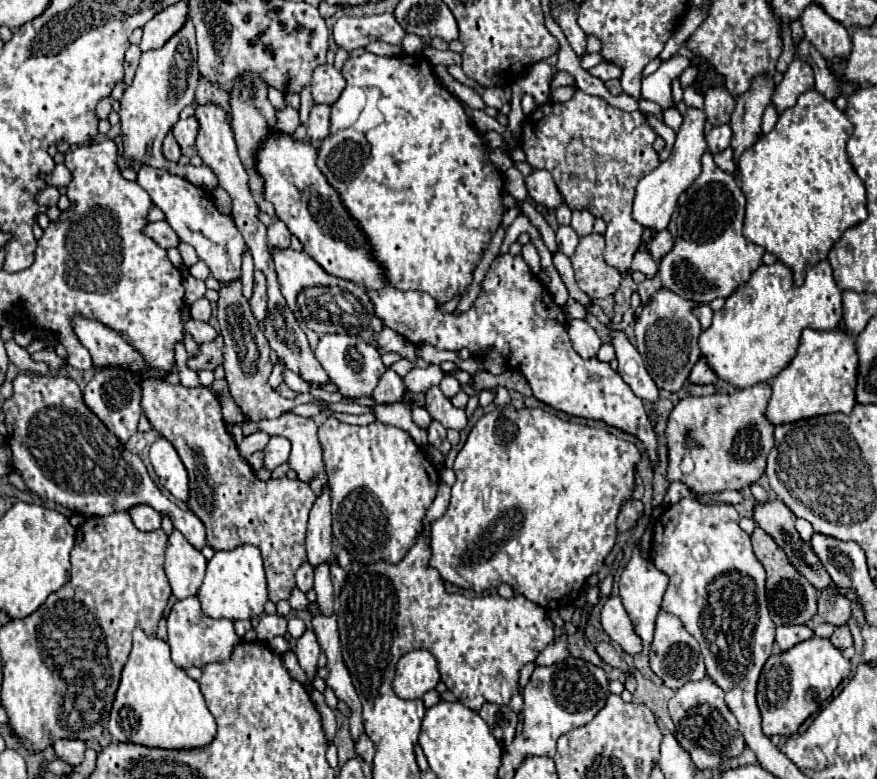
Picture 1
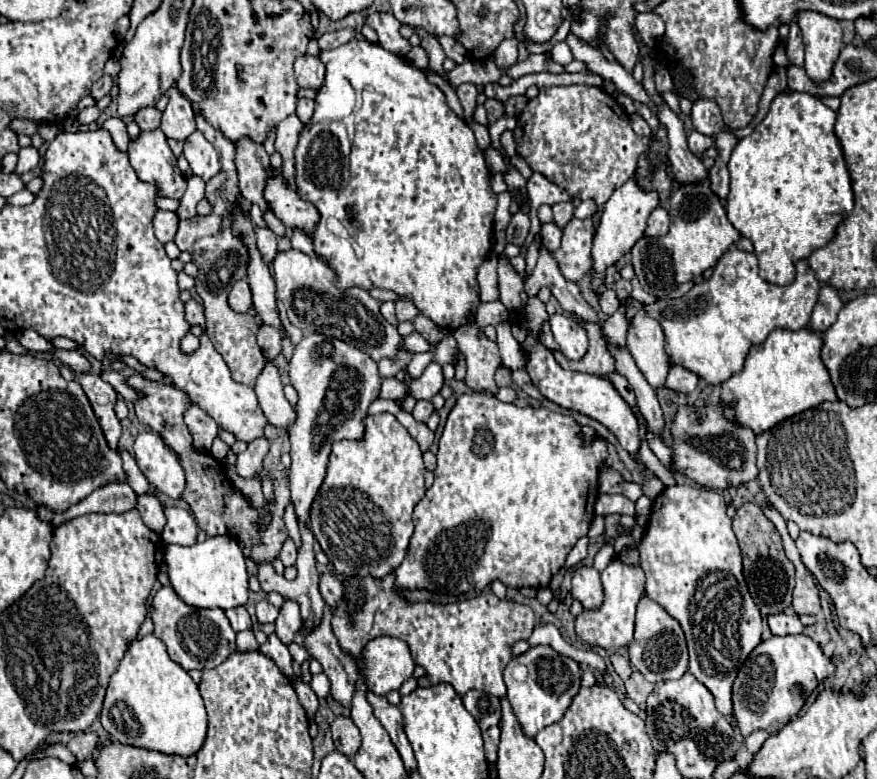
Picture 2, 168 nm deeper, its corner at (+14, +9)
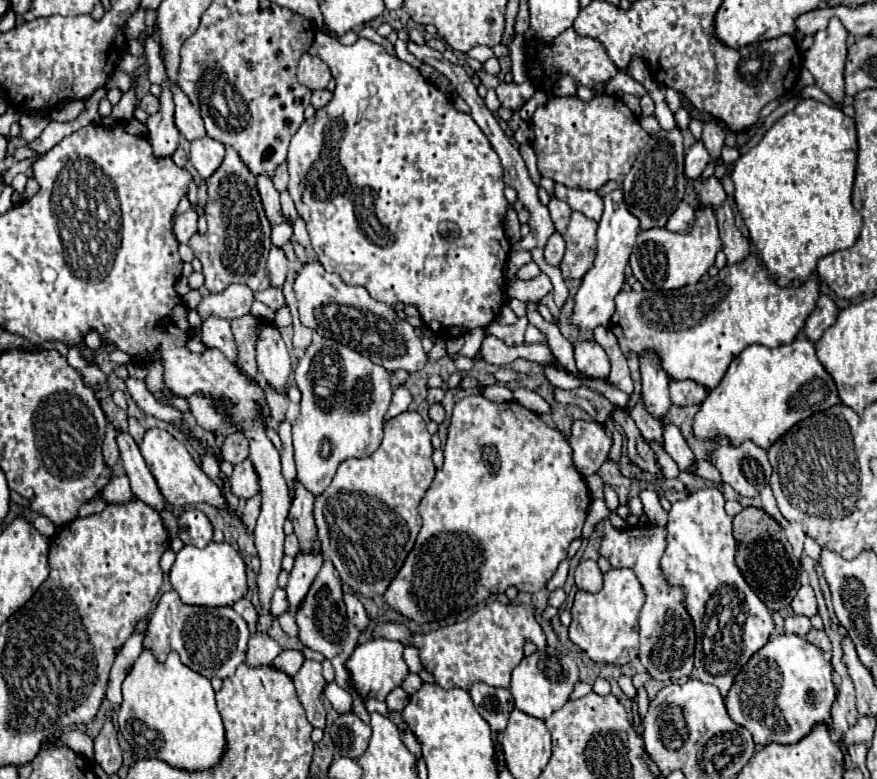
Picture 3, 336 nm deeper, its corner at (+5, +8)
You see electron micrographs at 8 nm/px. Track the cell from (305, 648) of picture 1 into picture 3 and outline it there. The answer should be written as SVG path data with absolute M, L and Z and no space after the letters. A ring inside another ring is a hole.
M305 551L297 553L295 565L289 573L289 583L287 583L289 611L295 611L295 607L299 607L299 599L307 595L307 587L311 587L321 565L323 565L321 553L305 553Z

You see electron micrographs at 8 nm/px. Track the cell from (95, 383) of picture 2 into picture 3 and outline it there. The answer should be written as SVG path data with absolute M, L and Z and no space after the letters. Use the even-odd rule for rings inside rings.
M111 423L107 427L107 437L103 443L103 461L107 467L113 467L119 461L119 449L115 443L115 427L111 427Z

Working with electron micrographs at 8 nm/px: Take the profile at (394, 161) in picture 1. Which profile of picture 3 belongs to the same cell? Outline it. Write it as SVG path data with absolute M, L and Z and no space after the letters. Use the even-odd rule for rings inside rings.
M323 29L315 31L313 47L317 49L317 55L321 61L325 61L337 81L337 87L333 91L333 99L321 107L315 113L315 129L319 131L297 131L291 137L289 155L287 155L287 169L289 169L289 195L295 201L299 217L303 217L307 225L307 233L311 239L311 245L319 257L319 263L325 267L325 271L337 273L347 285L361 285L369 291L369 295L389 307L395 303L413 305L419 309L423 323L441 339L461 337L469 333L475 327L487 327L495 321L501 307L505 305L505 261L511 253L511 243L505 237L503 231L503 219L505 211L509 207L503 189L503 167L499 163L499 157L495 155L491 143L487 143L487 137L479 127L475 127L475 121L467 113L459 113L453 107L453 101L439 91L433 83L421 77L421 73L411 67L409 63L389 55L381 45L359 39L353 45L341 45L337 39L327 35Z

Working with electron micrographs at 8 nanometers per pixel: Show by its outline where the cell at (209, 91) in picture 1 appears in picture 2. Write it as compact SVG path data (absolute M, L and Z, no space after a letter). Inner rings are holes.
M196 110L196 128L202 130L208 142L220 152L222 158L222 172L206 182L205 198L214 206L210 216L194 216L192 220L182 220L176 232L176 246L188 250L192 254L192 262L198 266L196 276L196 292L204 302L206 314L206 336L212 340L216 352L224 358L232 372L232 380L254 388L258 378L258 368L250 370L250 356L262 356L256 344L256 332L260 322L252 314L236 314L228 304L228 294L238 278L246 276L246 248L238 238L230 234L230 206L238 200L238 180L234 168L234 144L222 134L222 130L214 128L206 118Z

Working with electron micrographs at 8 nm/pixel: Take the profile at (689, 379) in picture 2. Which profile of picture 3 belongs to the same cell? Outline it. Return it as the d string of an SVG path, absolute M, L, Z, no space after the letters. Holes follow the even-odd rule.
M671 381L669 393L671 393L671 403L677 407L699 405L707 397L707 389L693 381Z

